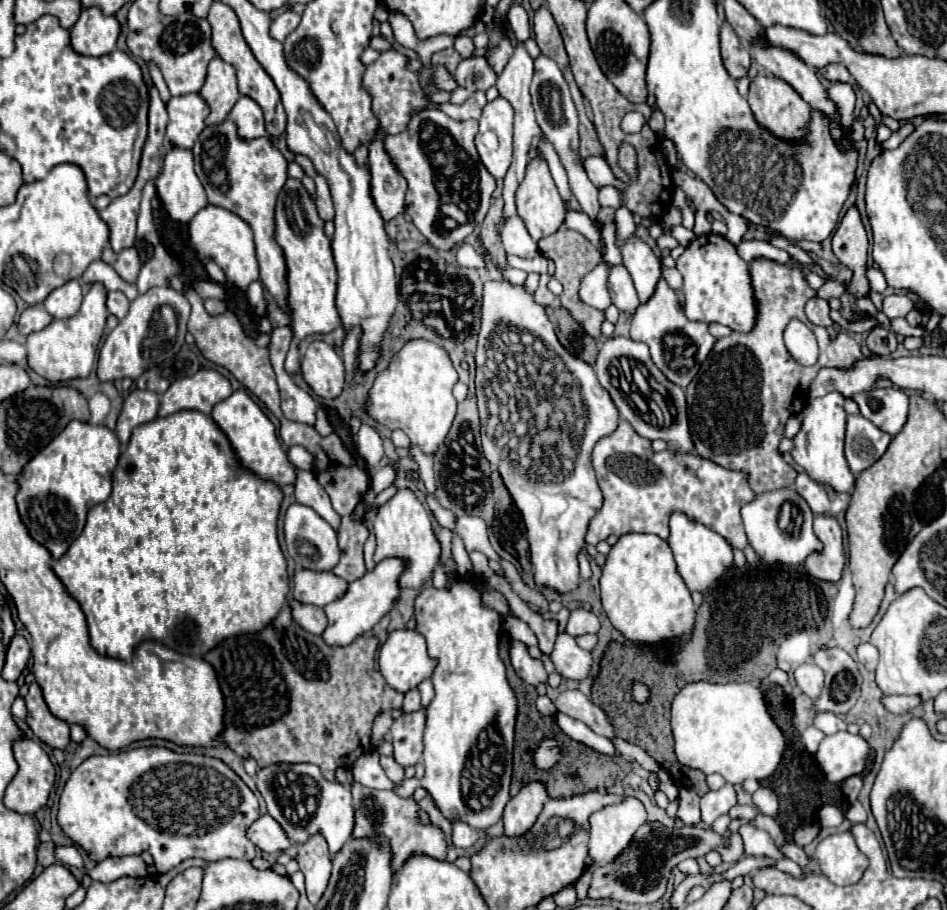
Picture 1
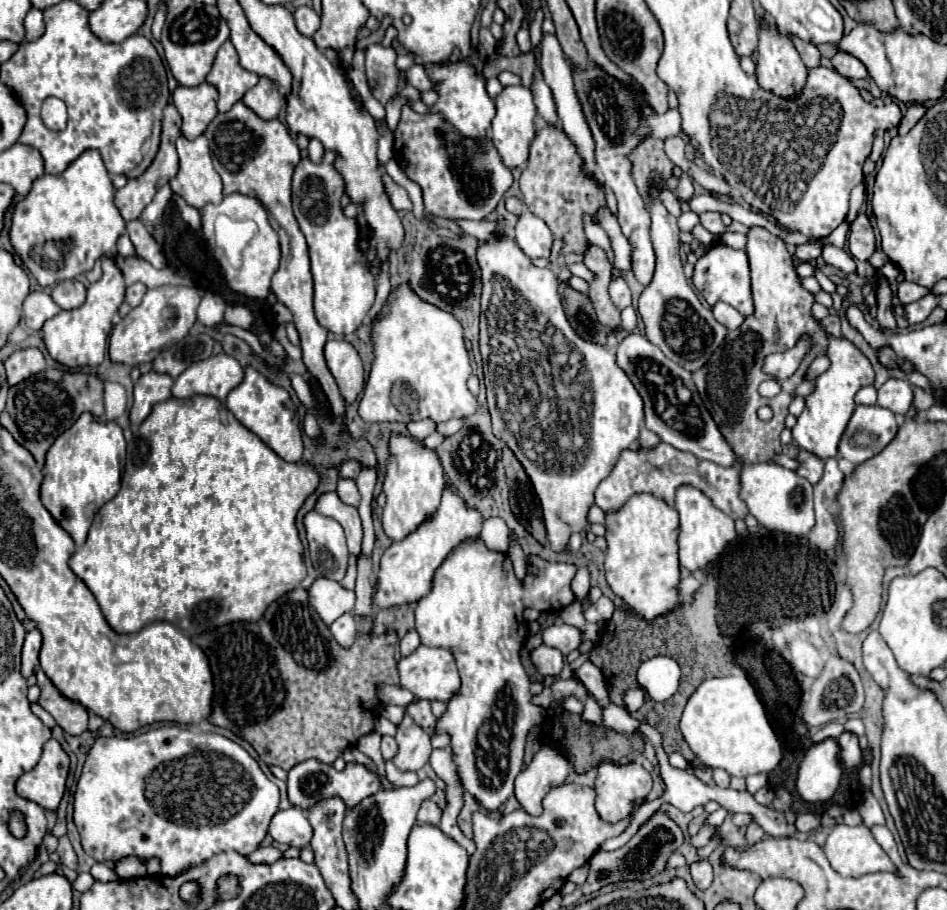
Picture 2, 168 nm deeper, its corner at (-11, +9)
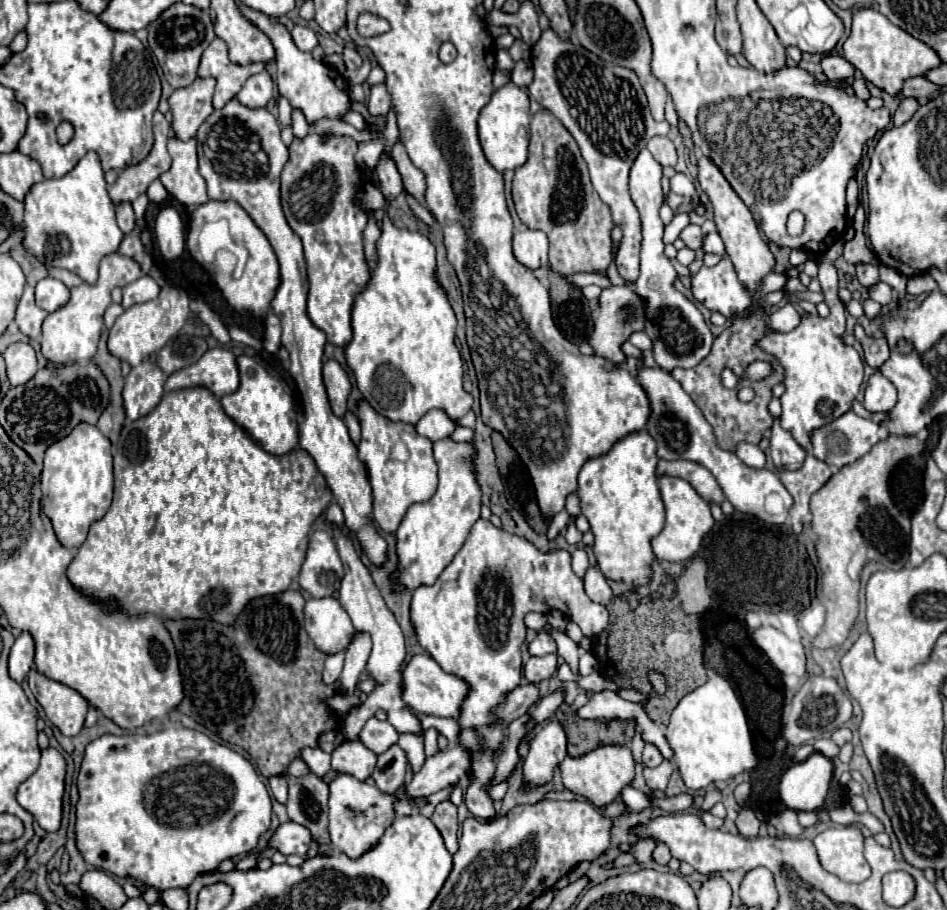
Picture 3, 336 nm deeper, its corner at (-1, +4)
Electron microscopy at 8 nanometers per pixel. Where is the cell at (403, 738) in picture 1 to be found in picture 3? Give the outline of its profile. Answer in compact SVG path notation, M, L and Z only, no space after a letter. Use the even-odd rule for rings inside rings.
M396 744L390 746L384 754L378 756L376 770L372 772L372 780L376 782L376 788L384 794L394 794L404 782L406 764L408 764L408 758L404 750L400 750L400 746Z

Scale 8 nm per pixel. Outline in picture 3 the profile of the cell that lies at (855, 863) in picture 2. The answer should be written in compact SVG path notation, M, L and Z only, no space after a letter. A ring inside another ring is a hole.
M830 826L812 840L820 864L844 882L862 882L870 876L870 868L862 858L864 834L858 826Z

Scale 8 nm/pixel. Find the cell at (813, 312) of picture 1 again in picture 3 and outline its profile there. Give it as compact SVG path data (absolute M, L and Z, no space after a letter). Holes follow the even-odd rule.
M786 304L786 306L770 312L770 316L766 320L766 328L778 330L778 332L790 332L798 326L798 322L800 322L800 314L796 312L796 308L792 304Z

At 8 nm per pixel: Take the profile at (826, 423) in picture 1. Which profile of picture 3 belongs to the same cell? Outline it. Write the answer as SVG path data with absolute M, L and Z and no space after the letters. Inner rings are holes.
M838 240L834 242L826 252L832 252L832 258L822 258L818 262L818 278L820 278L820 286L822 286L822 292L824 292L824 300L830 308L830 316L828 318L820 318L820 316L814 316L814 314L802 314L800 316L800 324L792 330L792 332L786 332L786 334L766 334L762 336L762 340L758 340L758 348L764 350L766 354L772 354L774 358L778 358L778 362L782 364L784 368L784 394L780 398L782 402L782 418L780 418L780 424L784 430L788 430L794 440L798 440L798 444L810 452L810 432L832 422L832 418L836 416L842 416L844 412L848 412L852 408L852 402L860 390L860 384L862 384L862 378L864 378L864 366L862 366L862 360L860 360L860 354L852 348L852 346L844 346L844 332L846 332L846 306L844 302L838 298L838 270L834 268L834 262L842 256L844 252L844 240Z

